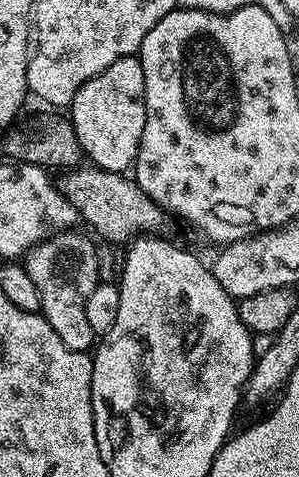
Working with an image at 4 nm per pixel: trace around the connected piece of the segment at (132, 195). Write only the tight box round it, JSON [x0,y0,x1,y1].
[60,168,164,243]

